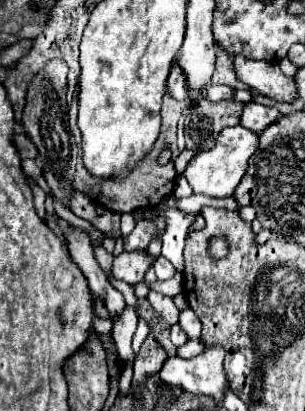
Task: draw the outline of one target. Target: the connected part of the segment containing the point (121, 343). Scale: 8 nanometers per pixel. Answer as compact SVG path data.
M125 308L121 312L121 316L111 318L113 320L113 340L115 346L119 350L119 358L123 360L123 372L121 372L121 380L119 380L119 394L127 394L127 390L131 388L131 380L133 380L133 348L131 348L131 336L137 328L137 312L135 308Z

